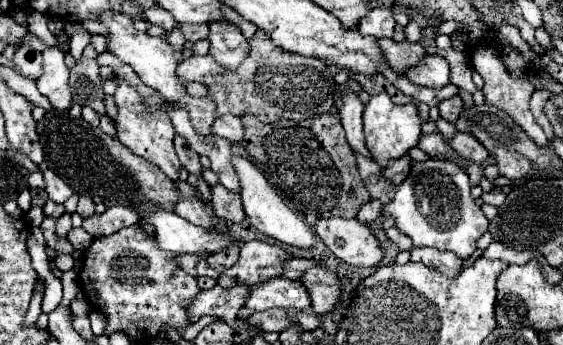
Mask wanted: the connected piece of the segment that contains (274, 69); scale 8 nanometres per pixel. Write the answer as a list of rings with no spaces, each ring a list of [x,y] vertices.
[[[256,34],[250,40],[250,54],[236,72],[220,68],[220,64],[216,64],[216,60],[212,60],[212,56],[206,54],[186,58],[176,68],[176,74],[184,80],[196,80],[208,86],[208,92],[216,102],[216,118],[224,114],[252,114],[264,124],[272,124],[280,118],[306,120],[316,114],[332,112],[334,94],[338,92],[334,76],[322,60],[290,54],[274,46],[264,34]]]

